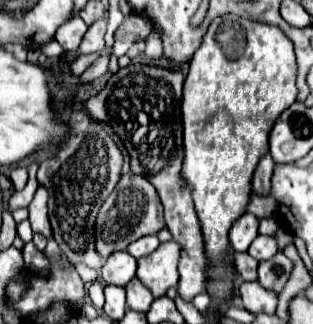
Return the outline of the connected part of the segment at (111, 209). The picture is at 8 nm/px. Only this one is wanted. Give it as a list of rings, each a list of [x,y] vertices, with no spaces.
[[[127,172],[117,182],[111,196],[105,200],[105,204],[99,210],[97,224],[95,224],[95,238],[97,238],[97,250],[101,258],[109,258],[117,250],[125,250],[131,242],[139,240],[141,236],[157,234],[161,228],[165,228],[163,220],[163,206],[159,202],[159,196],[153,188],[153,184],[141,176]]]

